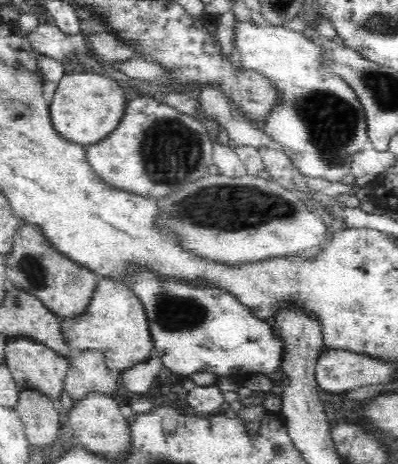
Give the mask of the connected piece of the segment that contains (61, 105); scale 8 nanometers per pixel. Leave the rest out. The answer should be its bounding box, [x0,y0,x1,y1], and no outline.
[48,71,126,147]

